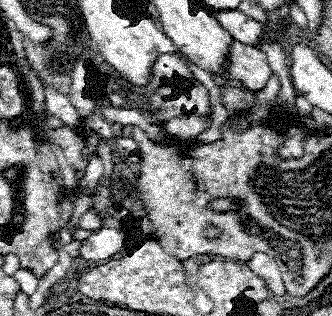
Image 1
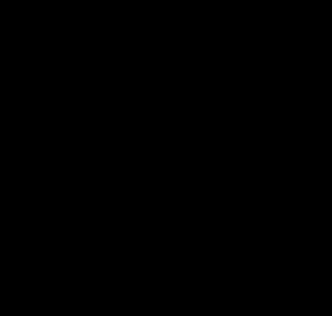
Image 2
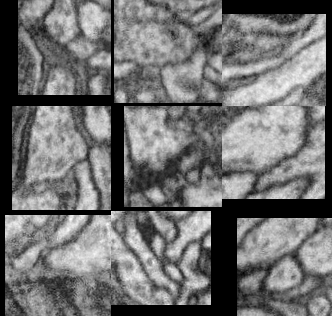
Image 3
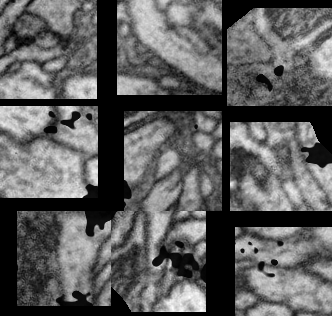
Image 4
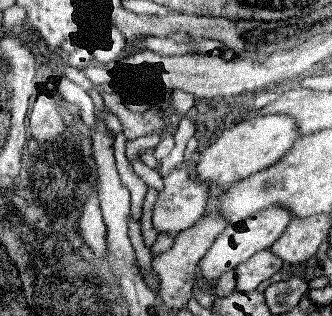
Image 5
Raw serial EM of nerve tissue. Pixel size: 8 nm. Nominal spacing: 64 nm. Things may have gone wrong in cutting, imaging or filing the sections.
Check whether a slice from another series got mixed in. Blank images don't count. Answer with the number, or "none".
none

